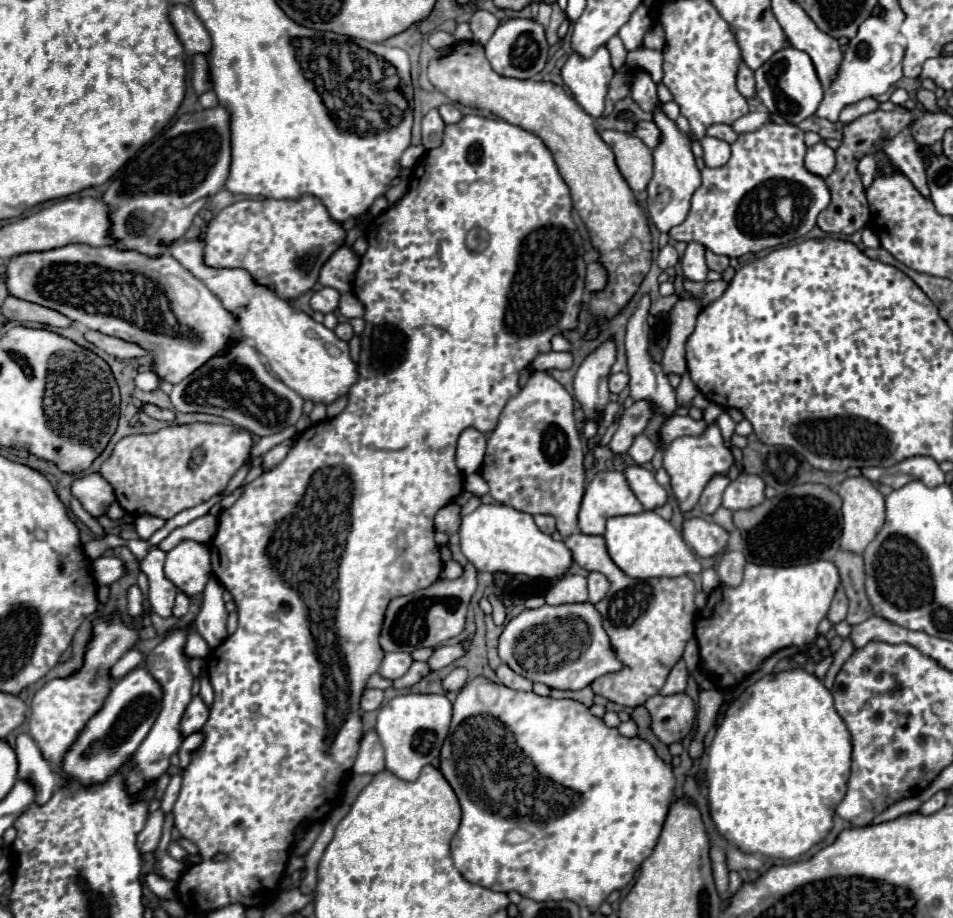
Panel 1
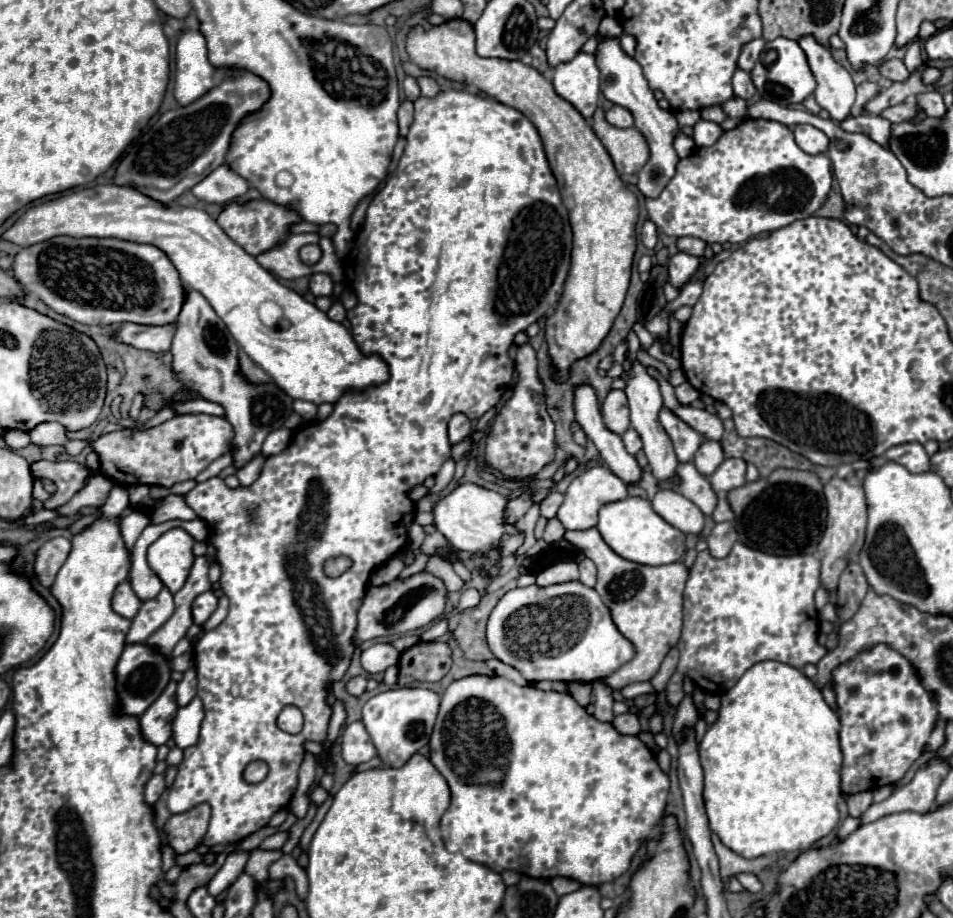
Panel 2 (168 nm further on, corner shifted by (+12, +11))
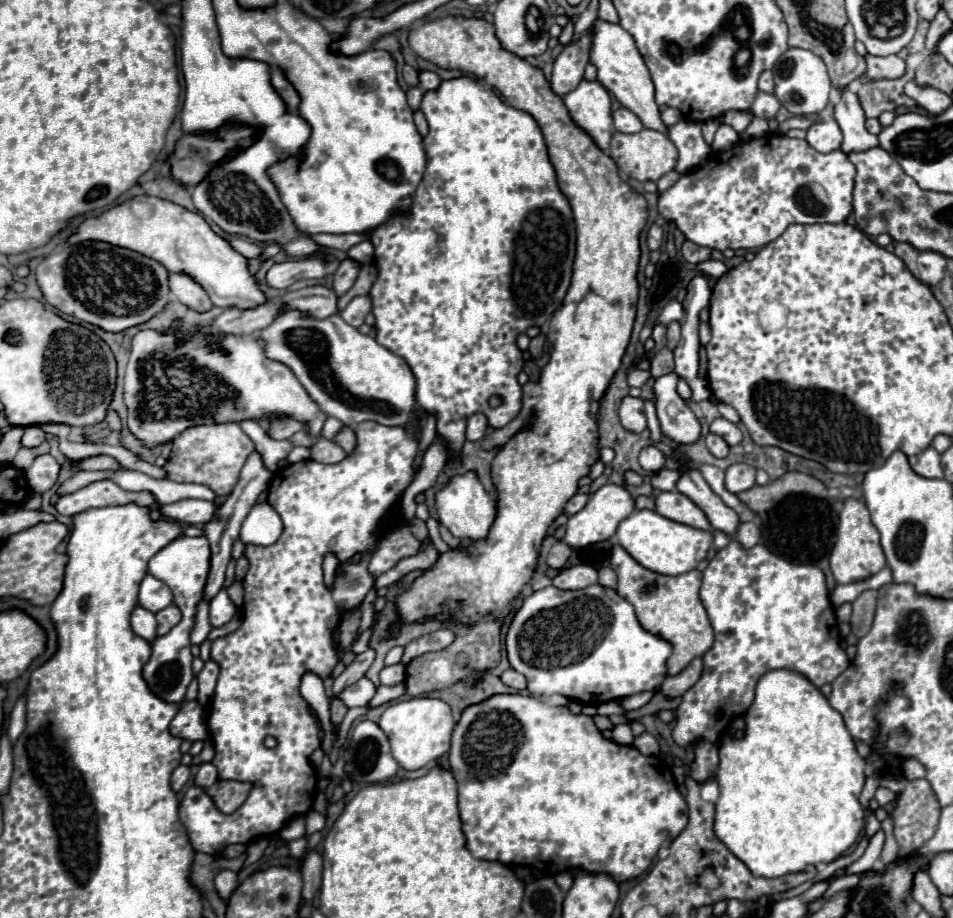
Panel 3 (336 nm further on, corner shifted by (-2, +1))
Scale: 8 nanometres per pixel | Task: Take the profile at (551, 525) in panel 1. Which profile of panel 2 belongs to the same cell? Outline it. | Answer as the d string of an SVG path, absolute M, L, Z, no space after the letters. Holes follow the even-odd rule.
M550 493L550 495L540 503L540 515L546 517L546 519L556 517L556 511L558 511L558 507L562 505L562 499L564 499L562 493Z

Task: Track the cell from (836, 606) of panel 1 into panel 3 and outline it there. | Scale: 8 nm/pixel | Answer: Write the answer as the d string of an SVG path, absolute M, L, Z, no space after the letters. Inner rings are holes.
M858 499L844 501L840 511L840 523L838 523L838 539L830 553L830 571L836 583L840 585L856 583L876 575L884 567L886 567L886 557L880 547L880 535L878 535L878 529L870 521L870 513L866 505Z

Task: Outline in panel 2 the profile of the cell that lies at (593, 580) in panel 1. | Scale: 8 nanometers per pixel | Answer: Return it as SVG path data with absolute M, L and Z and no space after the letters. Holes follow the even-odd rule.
M584 559L578 563L580 567L580 583L586 587L594 587L596 583L596 565L590 559Z

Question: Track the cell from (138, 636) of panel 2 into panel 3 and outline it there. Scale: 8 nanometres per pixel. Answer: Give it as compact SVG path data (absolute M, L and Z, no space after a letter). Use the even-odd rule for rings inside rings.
M168 605L166 609L156 613L156 619L158 619L158 635L164 635L180 621L180 611L176 609L176 605Z

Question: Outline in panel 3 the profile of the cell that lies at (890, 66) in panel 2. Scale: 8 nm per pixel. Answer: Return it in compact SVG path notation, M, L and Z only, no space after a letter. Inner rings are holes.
M866 53L866 77L888 77L888 79L896 79L904 75L906 63L898 57L898 55L886 55L886 57L878 57L878 55L868 55Z

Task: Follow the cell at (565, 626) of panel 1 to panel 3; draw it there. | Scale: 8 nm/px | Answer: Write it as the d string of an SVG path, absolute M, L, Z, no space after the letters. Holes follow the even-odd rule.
M596 583L576 591L562 591L550 585L526 597L508 629L506 651L512 669L528 679L528 691L532 695L564 695L582 705L598 707L642 691L656 691L668 675L666 661L672 655L672 645L646 631L640 625L634 607L614 589Z

